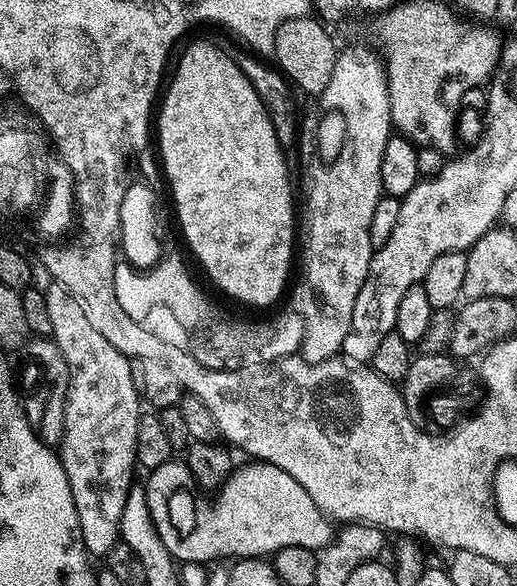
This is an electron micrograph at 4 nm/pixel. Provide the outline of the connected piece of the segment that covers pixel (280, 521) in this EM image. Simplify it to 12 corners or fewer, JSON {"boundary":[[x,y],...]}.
{"boundary":[[185,460],[149,470],[175,561],[321,551],[336,529],[275,465],[239,464],[214,501]]}

